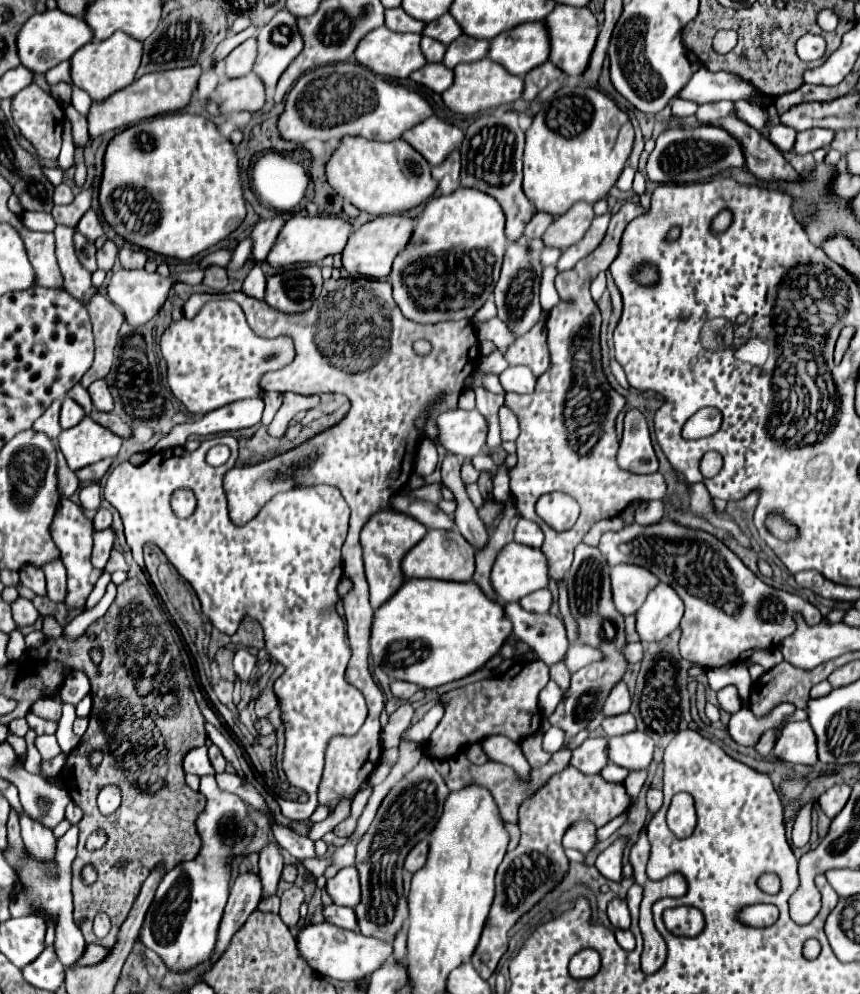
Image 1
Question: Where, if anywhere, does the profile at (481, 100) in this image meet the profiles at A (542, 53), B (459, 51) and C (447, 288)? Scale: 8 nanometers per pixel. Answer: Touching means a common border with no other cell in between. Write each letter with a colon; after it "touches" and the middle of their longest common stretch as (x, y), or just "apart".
A: touches (505, 67)
B: touches (470, 62)
C: apart

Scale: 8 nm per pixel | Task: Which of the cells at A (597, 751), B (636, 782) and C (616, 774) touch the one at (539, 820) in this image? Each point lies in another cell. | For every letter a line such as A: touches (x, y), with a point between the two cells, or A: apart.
A: touches (581, 771)
B: touches (625, 791)
C: touches (609, 780)

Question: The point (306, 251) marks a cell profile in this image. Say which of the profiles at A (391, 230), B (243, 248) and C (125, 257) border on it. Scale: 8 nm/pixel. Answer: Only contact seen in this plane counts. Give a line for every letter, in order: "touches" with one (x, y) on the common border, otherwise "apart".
A: touches (347, 241)
B: apart
C: apart

